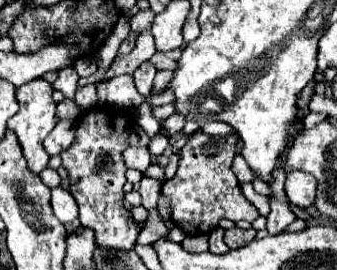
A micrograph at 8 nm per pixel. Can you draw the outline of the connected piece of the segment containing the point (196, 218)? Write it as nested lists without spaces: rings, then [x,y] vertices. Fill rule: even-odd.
[[[201,130],[189,136],[187,144],[179,152],[179,166],[171,180],[161,186],[161,192],[169,196],[173,206],[173,222],[185,230],[185,234],[209,234],[217,228],[221,218],[239,222],[253,222],[259,212],[241,194],[239,182],[231,172],[233,156],[237,154],[237,134],[209,136]]]

